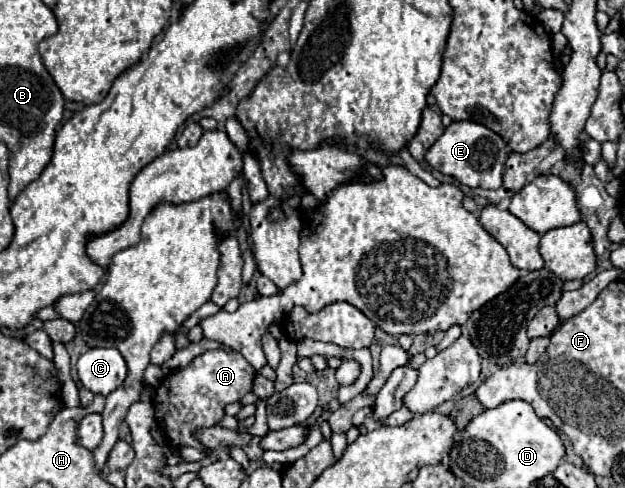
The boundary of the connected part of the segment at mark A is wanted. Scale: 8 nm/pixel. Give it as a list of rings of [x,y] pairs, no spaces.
[[[209,350],[197,356],[189,366],[179,368],[171,376],[167,376],[163,384],[157,388],[153,404],[155,418],[165,430],[169,444],[175,448],[191,446],[201,450],[203,458],[209,456],[211,450],[205,444],[199,444],[195,430],[217,426],[225,416],[225,406],[231,402],[239,402],[249,390],[253,390],[253,378],[255,370],[241,354],[227,354],[221,350]]]

